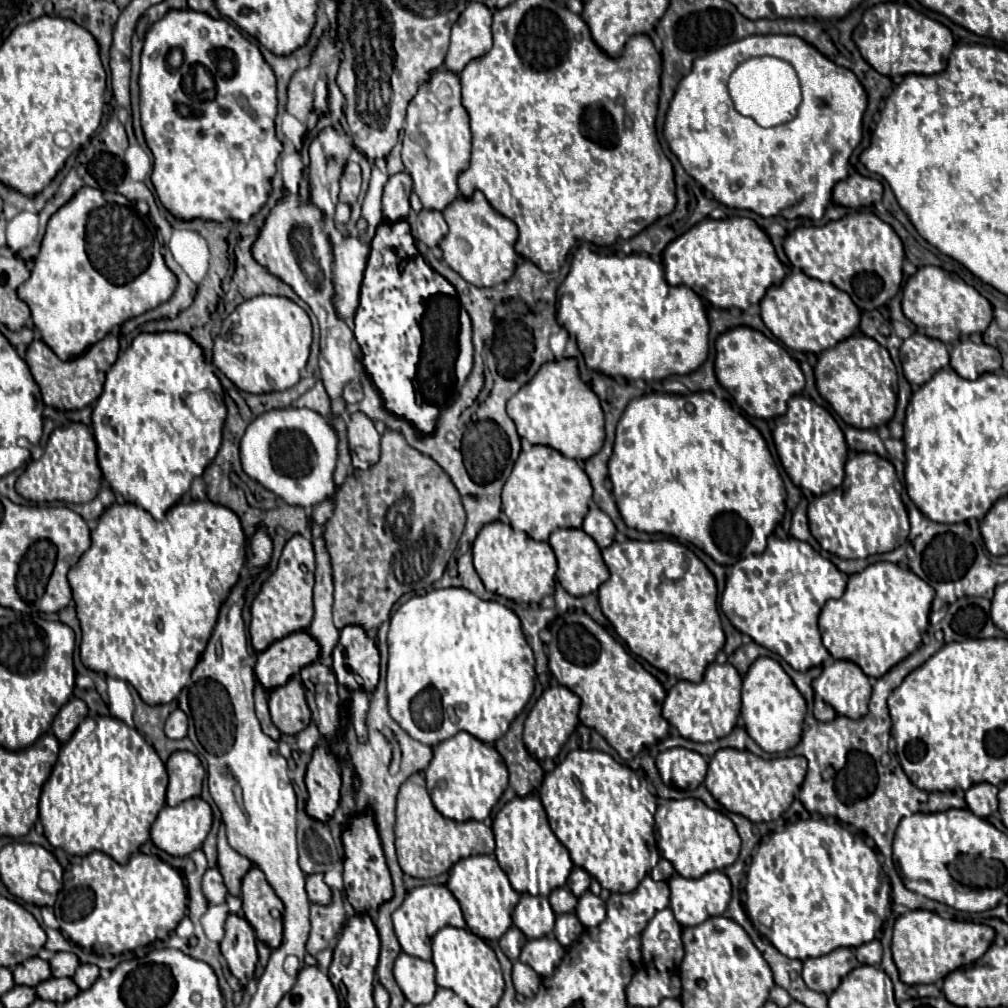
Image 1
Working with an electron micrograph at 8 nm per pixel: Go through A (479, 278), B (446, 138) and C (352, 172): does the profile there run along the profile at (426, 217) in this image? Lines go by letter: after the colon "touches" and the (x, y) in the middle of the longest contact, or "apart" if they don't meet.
A: touches (447, 226)
B: touches (433, 208)
C: apart

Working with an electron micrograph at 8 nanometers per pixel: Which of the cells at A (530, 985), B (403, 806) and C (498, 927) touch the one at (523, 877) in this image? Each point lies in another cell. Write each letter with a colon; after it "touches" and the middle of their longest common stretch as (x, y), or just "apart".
A: apart
B: touches (494, 840)
C: touches (506, 874)

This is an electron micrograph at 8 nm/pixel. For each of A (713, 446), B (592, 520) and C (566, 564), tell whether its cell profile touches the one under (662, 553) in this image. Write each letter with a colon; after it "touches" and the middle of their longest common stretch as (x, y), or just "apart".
A: touches (680, 541)
B: touches (609, 545)
C: touches (606, 567)

